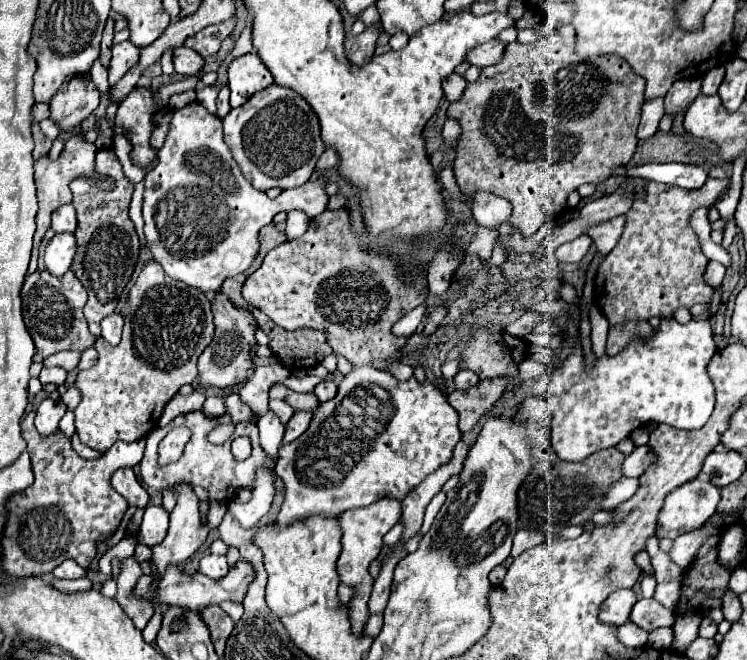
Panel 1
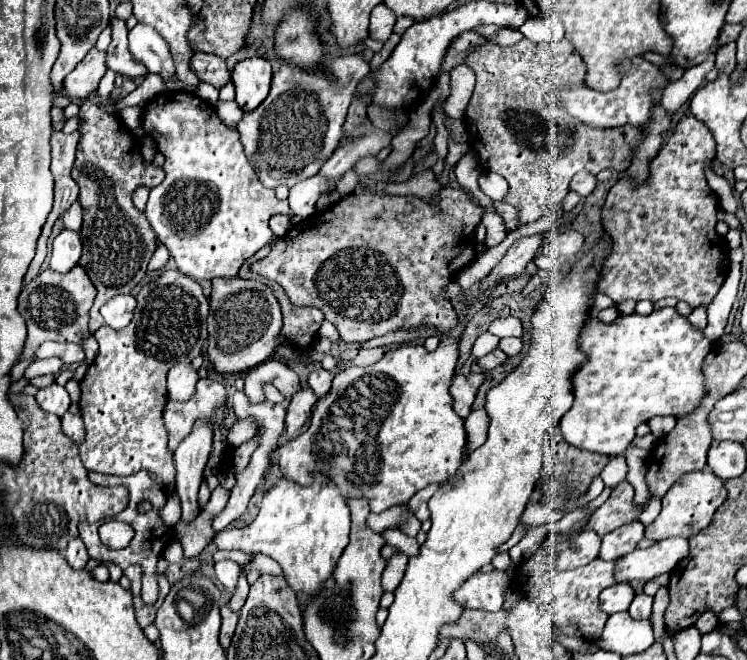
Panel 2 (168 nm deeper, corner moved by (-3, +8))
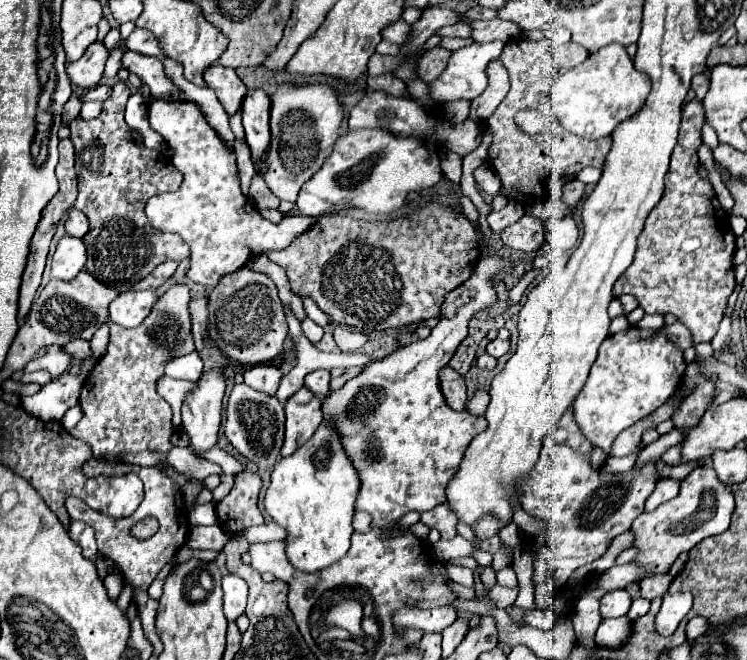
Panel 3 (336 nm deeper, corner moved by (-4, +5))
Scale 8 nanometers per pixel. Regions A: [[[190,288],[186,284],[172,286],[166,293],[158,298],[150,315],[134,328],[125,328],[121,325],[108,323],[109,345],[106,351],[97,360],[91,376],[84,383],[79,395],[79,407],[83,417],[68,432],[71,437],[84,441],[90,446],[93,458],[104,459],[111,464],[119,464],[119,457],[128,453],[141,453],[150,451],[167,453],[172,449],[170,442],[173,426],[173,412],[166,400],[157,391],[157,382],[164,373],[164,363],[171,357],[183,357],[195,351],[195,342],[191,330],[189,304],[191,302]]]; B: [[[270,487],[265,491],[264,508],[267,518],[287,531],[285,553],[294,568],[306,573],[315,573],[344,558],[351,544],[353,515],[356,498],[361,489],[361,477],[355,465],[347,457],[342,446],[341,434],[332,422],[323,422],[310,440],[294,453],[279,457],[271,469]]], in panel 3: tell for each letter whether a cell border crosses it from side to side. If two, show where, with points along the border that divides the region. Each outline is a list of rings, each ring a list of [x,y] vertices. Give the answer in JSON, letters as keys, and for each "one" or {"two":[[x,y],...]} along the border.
{"A":"one","B":"one"}

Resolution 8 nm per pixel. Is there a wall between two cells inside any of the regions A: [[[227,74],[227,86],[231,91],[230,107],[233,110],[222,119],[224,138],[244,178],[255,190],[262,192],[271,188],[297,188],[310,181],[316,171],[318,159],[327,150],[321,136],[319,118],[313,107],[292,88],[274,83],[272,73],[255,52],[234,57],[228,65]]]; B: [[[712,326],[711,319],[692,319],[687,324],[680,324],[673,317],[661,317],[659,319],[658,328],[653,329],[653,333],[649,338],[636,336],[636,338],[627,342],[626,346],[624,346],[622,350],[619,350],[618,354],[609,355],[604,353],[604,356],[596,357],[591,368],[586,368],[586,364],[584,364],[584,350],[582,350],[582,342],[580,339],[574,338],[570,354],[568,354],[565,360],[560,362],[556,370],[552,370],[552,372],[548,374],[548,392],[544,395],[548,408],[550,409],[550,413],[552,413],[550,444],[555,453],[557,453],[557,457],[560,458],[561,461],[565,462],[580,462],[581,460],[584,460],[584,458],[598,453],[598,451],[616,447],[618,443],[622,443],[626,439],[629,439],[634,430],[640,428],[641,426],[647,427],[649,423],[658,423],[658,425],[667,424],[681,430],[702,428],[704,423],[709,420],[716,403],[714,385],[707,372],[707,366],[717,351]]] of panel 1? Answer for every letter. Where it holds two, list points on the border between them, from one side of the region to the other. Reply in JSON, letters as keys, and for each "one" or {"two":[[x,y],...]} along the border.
{"A":{"two":[[273,83],[258,91],[244,104],[233,109]]},"B":"one"}

